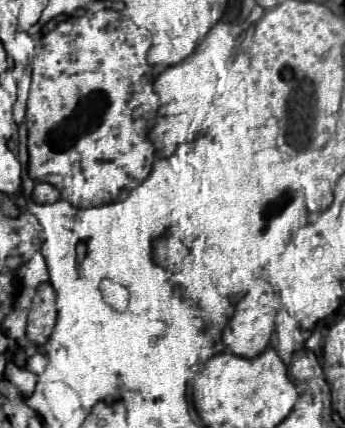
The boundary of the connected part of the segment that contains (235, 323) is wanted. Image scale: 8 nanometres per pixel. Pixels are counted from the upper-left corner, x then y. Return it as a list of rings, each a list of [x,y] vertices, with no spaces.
[[[268,283],[252,287],[240,299],[240,303],[236,305],[234,317],[224,327],[222,341],[230,347],[232,353],[236,353],[240,357],[256,357],[258,353],[262,353],[270,345],[270,337],[272,337],[272,331],[274,331],[274,317],[276,317],[276,313],[278,313],[278,305],[276,305],[276,297],[274,297],[272,287]]]

